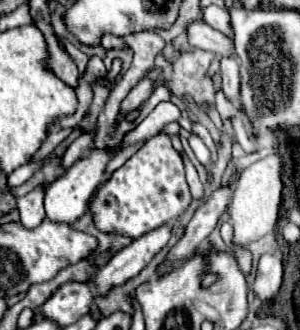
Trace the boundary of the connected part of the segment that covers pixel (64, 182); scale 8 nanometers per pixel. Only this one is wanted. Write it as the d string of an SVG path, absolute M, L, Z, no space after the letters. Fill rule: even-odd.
M91 151L85 159L79 159L63 177L59 177L51 187L47 189L45 195L45 211L51 221L63 221L63 223L73 223L85 213L85 205L91 197L91 193L107 179L105 177L105 165L109 163L111 155L105 151Z

